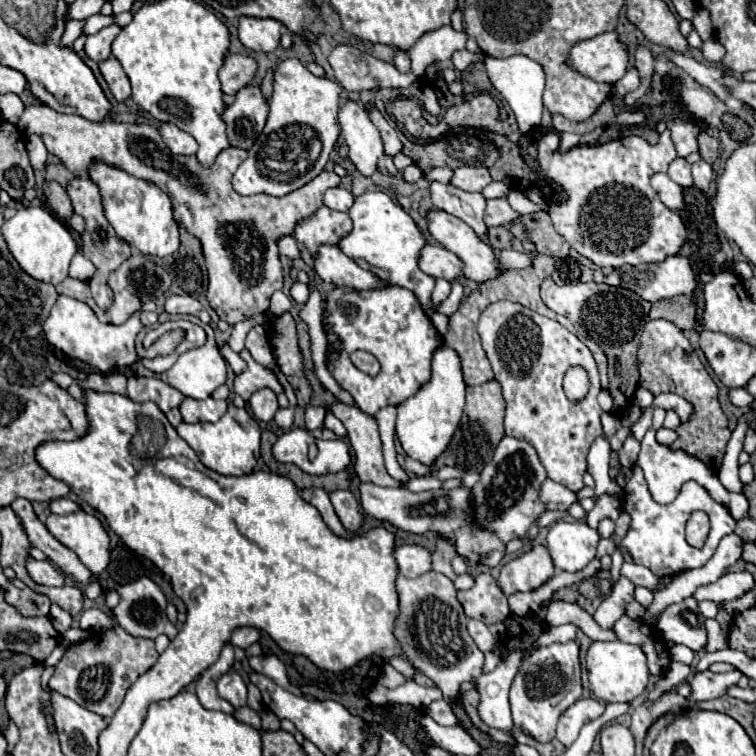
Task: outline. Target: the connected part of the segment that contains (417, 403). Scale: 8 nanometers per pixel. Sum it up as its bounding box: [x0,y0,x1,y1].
[396,346,466,466]

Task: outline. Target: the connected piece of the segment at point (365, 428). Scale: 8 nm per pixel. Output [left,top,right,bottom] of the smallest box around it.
[328,398,398,486]

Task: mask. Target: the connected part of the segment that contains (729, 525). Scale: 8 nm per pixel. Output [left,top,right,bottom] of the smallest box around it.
[620,466,736,578]

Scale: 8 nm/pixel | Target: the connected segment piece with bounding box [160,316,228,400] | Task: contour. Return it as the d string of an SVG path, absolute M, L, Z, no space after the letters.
M188 316L188 320L200 324L200 326L206 330L208 340L206 340L206 344L200 346L200 348L194 348L194 350L184 352L184 354L178 358L178 362L174 364L174 368L170 368L168 372L160 374L160 380L168 382L170 386L174 386L176 390L180 390L180 392L182 392L184 396L188 396L188 398L204 400L204 398L210 398L210 394L212 394L218 386L222 386L222 384L226 382L228 364L226 364L226 360L222 358L220 350L218 350L218 344L216 344L216 340L214 340L212 328L210 328L208 324L202 324L202 322L200 322L198 318L194 318L194 316Z

